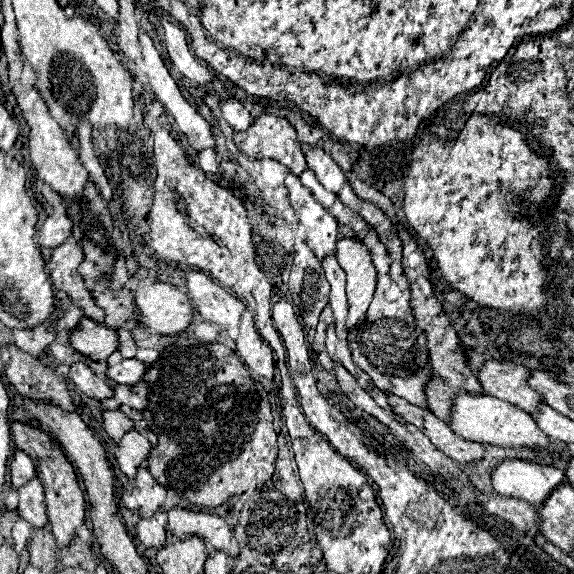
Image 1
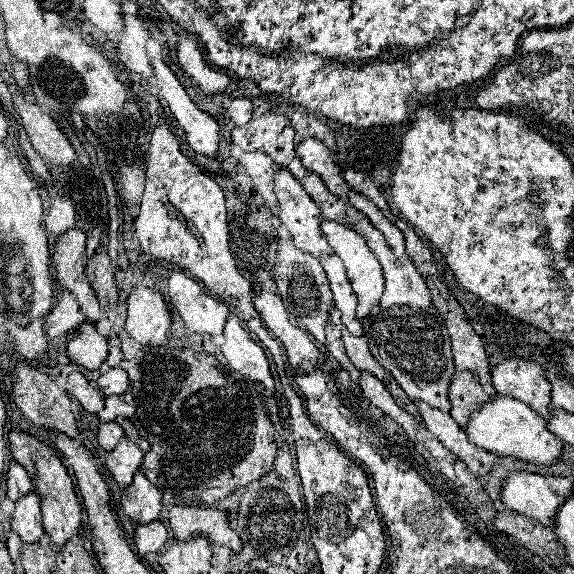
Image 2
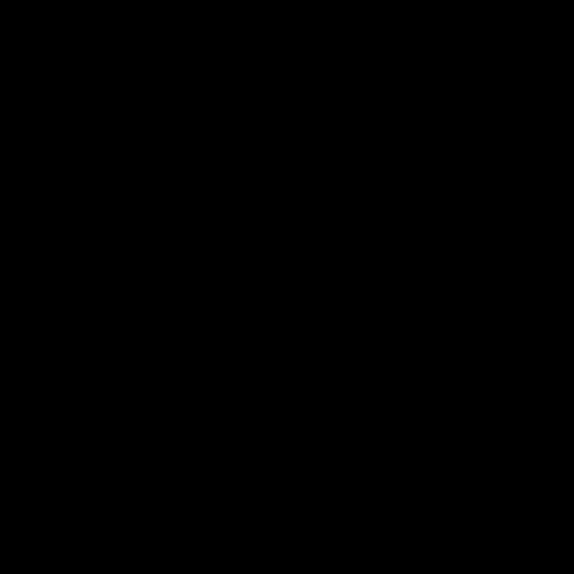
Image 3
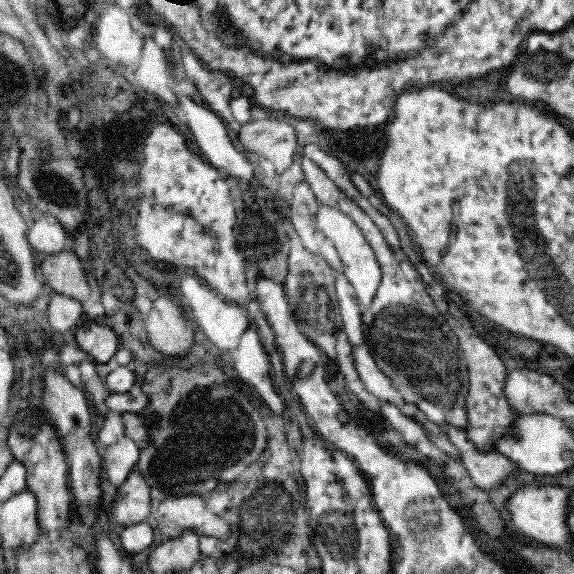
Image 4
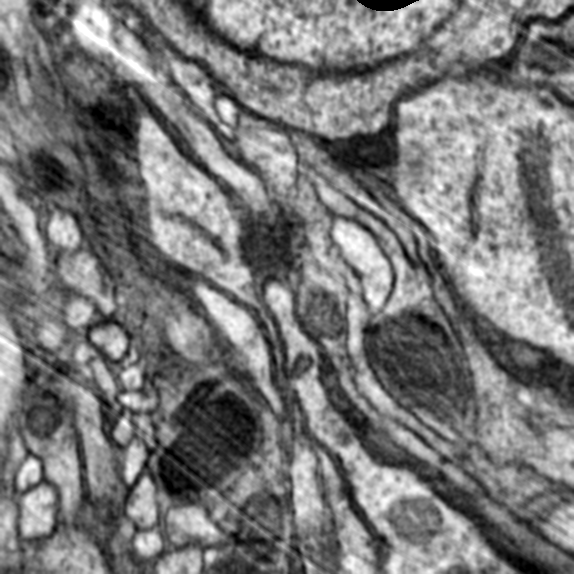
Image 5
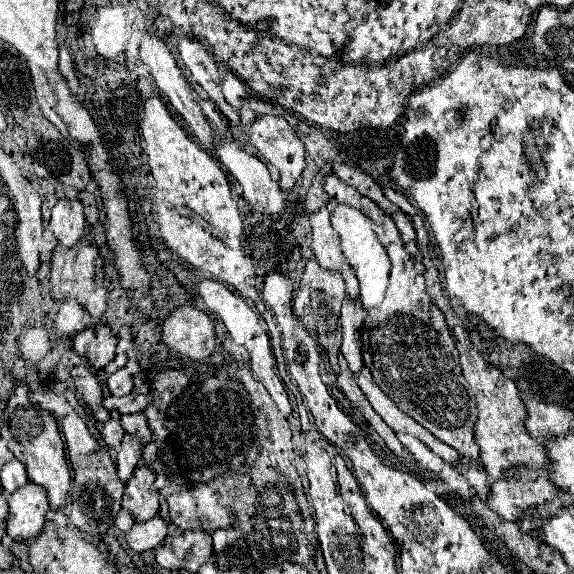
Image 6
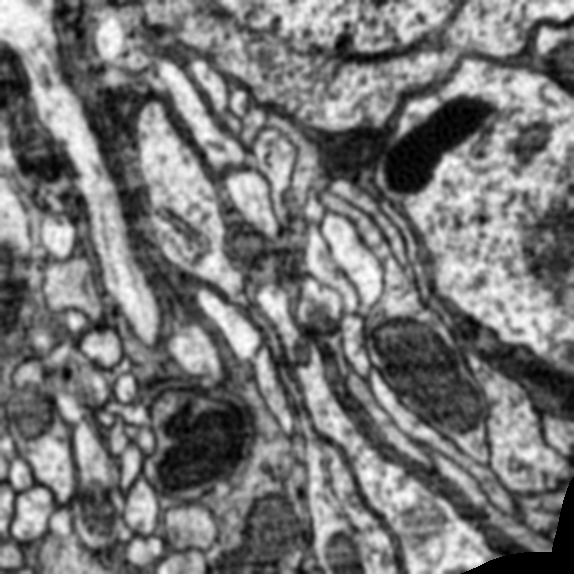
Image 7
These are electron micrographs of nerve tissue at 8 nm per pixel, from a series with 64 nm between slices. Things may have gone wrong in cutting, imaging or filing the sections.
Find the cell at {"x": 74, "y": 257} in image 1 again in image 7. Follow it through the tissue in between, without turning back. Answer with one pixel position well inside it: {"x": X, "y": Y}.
{"x": 70, "y": 286}

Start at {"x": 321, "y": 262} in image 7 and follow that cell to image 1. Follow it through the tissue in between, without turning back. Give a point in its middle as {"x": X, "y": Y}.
{"x": 322, "y": 230}

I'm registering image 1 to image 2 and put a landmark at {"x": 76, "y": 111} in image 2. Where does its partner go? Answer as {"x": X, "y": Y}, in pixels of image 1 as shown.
{"x": 84, "y": 114}

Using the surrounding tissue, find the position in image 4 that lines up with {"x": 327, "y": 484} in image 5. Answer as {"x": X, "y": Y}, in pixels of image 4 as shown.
{"x": 345, "y": 484}

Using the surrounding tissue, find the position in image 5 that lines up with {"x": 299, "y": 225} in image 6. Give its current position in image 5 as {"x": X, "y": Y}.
{"x": 297, "y": 234}

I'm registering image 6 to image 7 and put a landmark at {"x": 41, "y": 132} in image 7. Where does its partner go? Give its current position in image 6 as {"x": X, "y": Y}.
{"x": 50, "y": 127}

